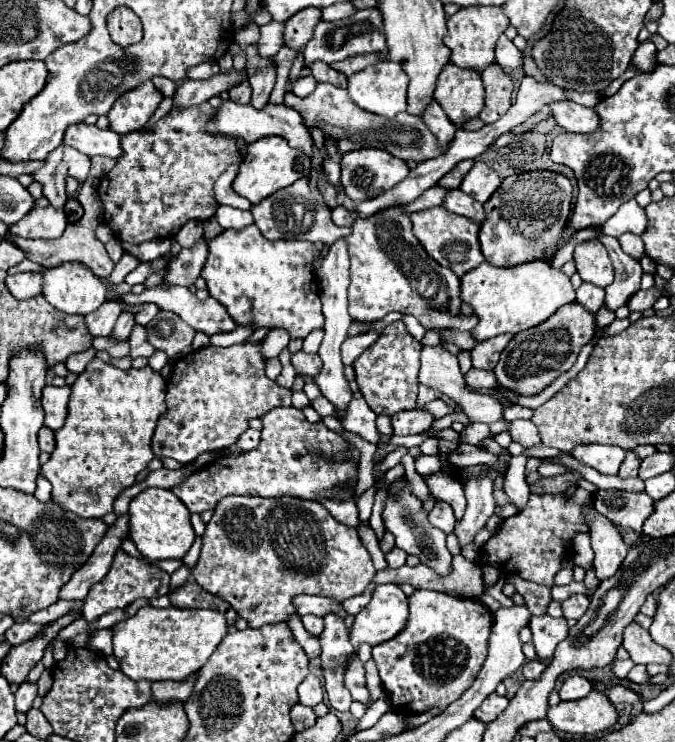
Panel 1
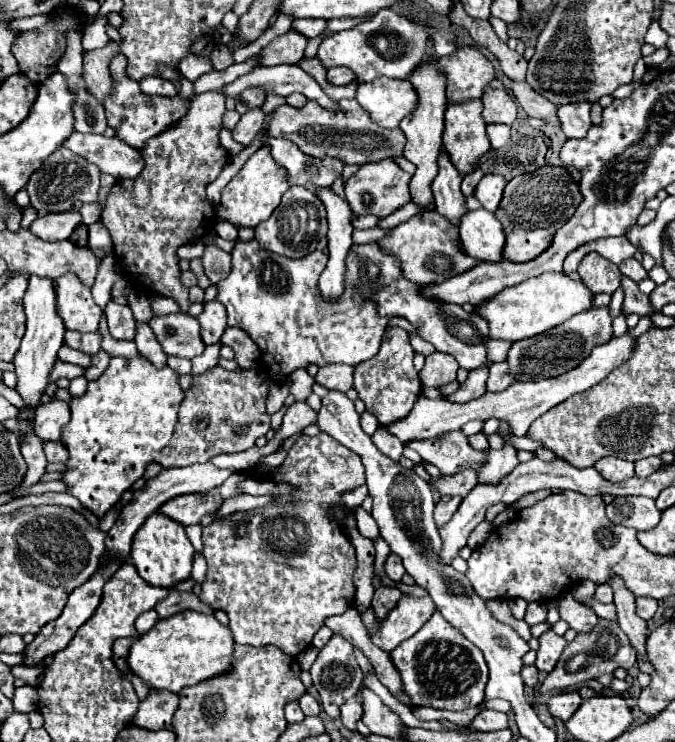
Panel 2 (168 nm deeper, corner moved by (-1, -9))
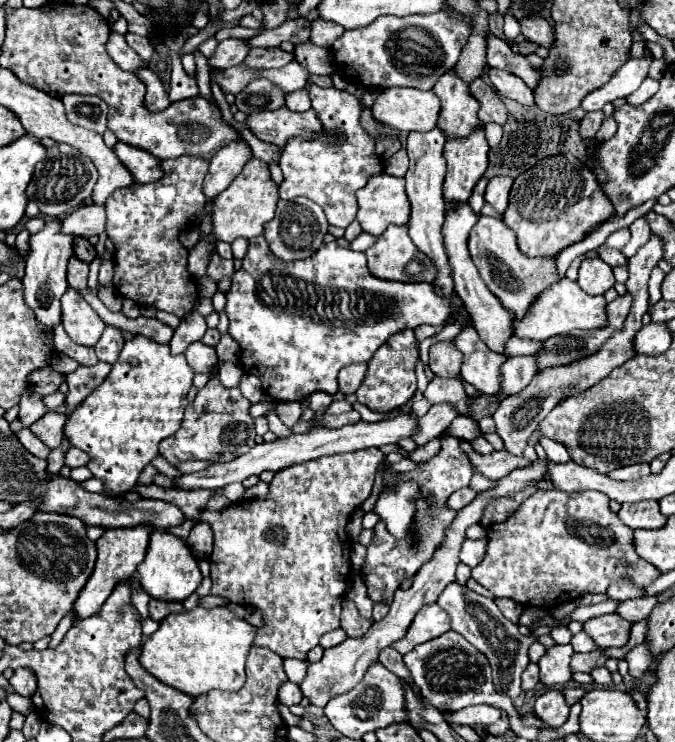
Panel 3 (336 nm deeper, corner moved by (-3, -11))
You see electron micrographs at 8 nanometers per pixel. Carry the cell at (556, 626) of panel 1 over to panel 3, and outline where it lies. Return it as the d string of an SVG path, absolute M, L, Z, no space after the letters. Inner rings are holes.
M564 644L564 646L552 646L546 650L546 654L540 658L538 666L540 666L540 680L554 688L560 684L566 684L572 678L570 672L570 658L572 658L574 650L572 644Z

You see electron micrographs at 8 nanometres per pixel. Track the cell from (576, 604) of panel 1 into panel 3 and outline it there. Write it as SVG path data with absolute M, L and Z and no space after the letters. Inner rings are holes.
M618 614L596 616L584 622L584 632L602 648L624 646L630 634L630 622Z

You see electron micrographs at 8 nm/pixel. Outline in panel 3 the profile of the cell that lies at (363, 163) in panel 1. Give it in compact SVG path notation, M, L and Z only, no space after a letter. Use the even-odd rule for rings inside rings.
M386 172L368 178L368 184L356 192L358 222L364 232L380 236L390 224L406 224L410 202L404 192L404 178Z

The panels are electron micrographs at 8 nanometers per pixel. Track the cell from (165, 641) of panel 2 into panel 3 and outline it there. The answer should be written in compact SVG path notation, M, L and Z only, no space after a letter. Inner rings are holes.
M194 608L160 622L160 628L142 646L140 664L154 678L192 698L210 690L236 692L246 680L244 664L254 636L256 628L226 608Z

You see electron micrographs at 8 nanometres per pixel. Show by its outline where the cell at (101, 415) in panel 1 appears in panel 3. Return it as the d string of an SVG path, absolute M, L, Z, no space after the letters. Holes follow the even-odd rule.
M134 336L132 340L124 344L106 380L84 402L80 402L74 408L72 416L68 416L64 434L72 446L80 448L82 452L90 456L90 462L86 464L86 468L92 472L94 478L104 482L106 496L116 498L130 492L136 486L142 468L150 464L152 458L158 456L158 444L180 428L182 414L188 404L186 396L192 386L192 376L194 376L194 370L188 366L184 354L172 356L168 346L160 346L146 336Z

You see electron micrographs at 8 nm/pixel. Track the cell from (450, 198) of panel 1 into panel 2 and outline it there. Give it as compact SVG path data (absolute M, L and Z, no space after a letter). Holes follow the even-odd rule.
M480 208L474 212L468 212L466 218L462 218L460 226L460 242L468 256L476 258L478 262L502 262L504 260L504 230L500 220Z

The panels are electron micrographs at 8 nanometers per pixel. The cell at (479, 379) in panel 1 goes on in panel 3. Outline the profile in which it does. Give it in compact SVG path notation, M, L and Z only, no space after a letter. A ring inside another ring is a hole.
M514 356L500 366L500 396L518 394L536 376L532 356Z

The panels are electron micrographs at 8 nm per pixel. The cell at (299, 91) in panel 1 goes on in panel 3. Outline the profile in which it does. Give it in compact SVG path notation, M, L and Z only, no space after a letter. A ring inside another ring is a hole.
M306 90L290 92L290 94L286 96L286 106L288 106L290 110L296 110L296 112L310 110L310 98L308 98L308 92L306 92Z

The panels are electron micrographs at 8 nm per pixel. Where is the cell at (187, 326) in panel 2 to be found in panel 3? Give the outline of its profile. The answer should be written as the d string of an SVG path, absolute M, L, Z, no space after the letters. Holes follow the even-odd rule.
M194 342L186 350L186 360L194 368L194 372L208 372L212 366L218 364L216 350L212 346L206 346L202 342Z

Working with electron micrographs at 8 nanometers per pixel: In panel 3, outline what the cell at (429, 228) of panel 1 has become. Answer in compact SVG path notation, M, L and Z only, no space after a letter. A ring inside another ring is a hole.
M388 226L386 232L378 238L378 242L366 250L368 258L368 270L384 280L400 280L400 282L432 282L436 280L436 268L432 268L432 260L424 256L412 244L412 238L408 236L408 226Z

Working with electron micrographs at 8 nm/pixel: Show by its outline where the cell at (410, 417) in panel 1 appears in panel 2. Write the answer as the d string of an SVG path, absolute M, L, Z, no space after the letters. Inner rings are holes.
M454 430L450 434L442 434L442 438L430 438L426 442L410 442L410 448L426 462L434 464L442 476L452 476L464 470L480 472L488 460L488 452L474 450L462 430Z

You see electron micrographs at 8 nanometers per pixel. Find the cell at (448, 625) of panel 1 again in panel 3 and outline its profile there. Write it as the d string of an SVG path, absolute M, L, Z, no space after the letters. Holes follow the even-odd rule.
M448 630L444 632L444 636L436 636L416 646L408 654L404 654L404 664L410 670L410 676L414 684L418 686L422 698L438 710L456 712L456 710L462 710L466 706L476 706L476 704L490 704L490 706L502 708L510 716L516 710L510 698L504 698L502 694L494 690L490 664L486 656L454 630Z

